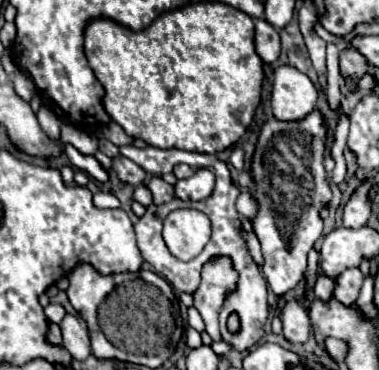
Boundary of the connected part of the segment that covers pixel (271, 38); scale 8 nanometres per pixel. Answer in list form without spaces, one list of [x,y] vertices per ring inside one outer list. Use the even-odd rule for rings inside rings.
[[[256,19],[256,25],[254,25],[254,45],[256,45],[258,57],[264,63],[274,63],[278,59],[278,55],[280,55],[280,35],[264,19]]]

